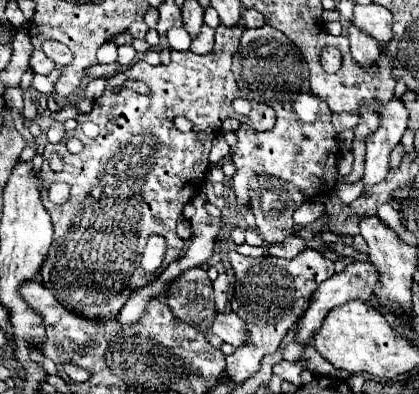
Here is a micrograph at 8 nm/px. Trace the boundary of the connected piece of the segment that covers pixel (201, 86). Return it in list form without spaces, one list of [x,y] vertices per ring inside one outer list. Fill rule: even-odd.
[[[219,24],[215,30],[215,46],[205,56],[171,52],[167,66],[149,66],[139,60],[129,70],[111,76],[105,92],[95,100],[93,112],[77,116],[79,126],[67,132],[67,136],[75,136],[85,144],[83,152],[69,154],[63,142],[45,146],[41,192],[47,192],[49,184],[63,180],[71,188],[71,196],[61,206],[55,206],[51,200],[45,204],[53,220],[55,240],[39,274],[43,278],[41,284],[51,288],[51,292],[69,292],[65,298],[59,298],[73,312],[85,316],[119,312],[133,290],[157,280],[173,260],[181,258],[185,242],[175,234],[175,226],[183,206],[205,184],[213,140],[213,132],[207,132],[209,128],[219,130],[225,118],[237,118],[259,132],[275,124],[275,112],[267,104],[255,102],[248,115],[237,114],[231,106],[235,98],[241,98],[241,90],[231,72],[231,58],[239,48],[243,28],[241,24],[231,28]],[[127,80],[145,82],[149,94],[141,96],[127,90],[123,86]],[[175,116],[187,116],[193,122],[193,130],[187,134],[179,132],[173,126]],[[89,120],[99,126],[97,138],[87,138],[81,132],[81,126]],[[199,132],[207,134],[205,142],[199,142]],[[51,152],[63,156],[65,166],[61,172],[49,168]],[[151,234],[165,236],[169,246],[159,270],[145,272],[141,268],[141,256]]]

